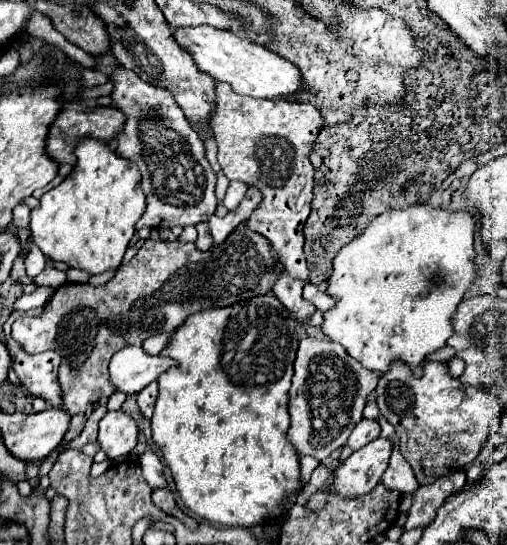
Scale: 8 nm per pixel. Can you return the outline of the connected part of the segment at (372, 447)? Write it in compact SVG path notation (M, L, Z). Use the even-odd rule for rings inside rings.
M375 438L361 450L355 450L337 470L335 470L335 490L339 494L367 494L381 480L387 470L393 442L389 438Z

